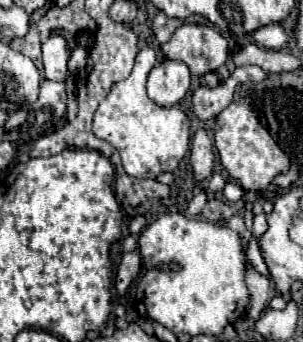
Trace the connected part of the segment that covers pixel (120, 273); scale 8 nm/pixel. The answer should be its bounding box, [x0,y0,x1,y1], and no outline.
[115,252,141,294]

